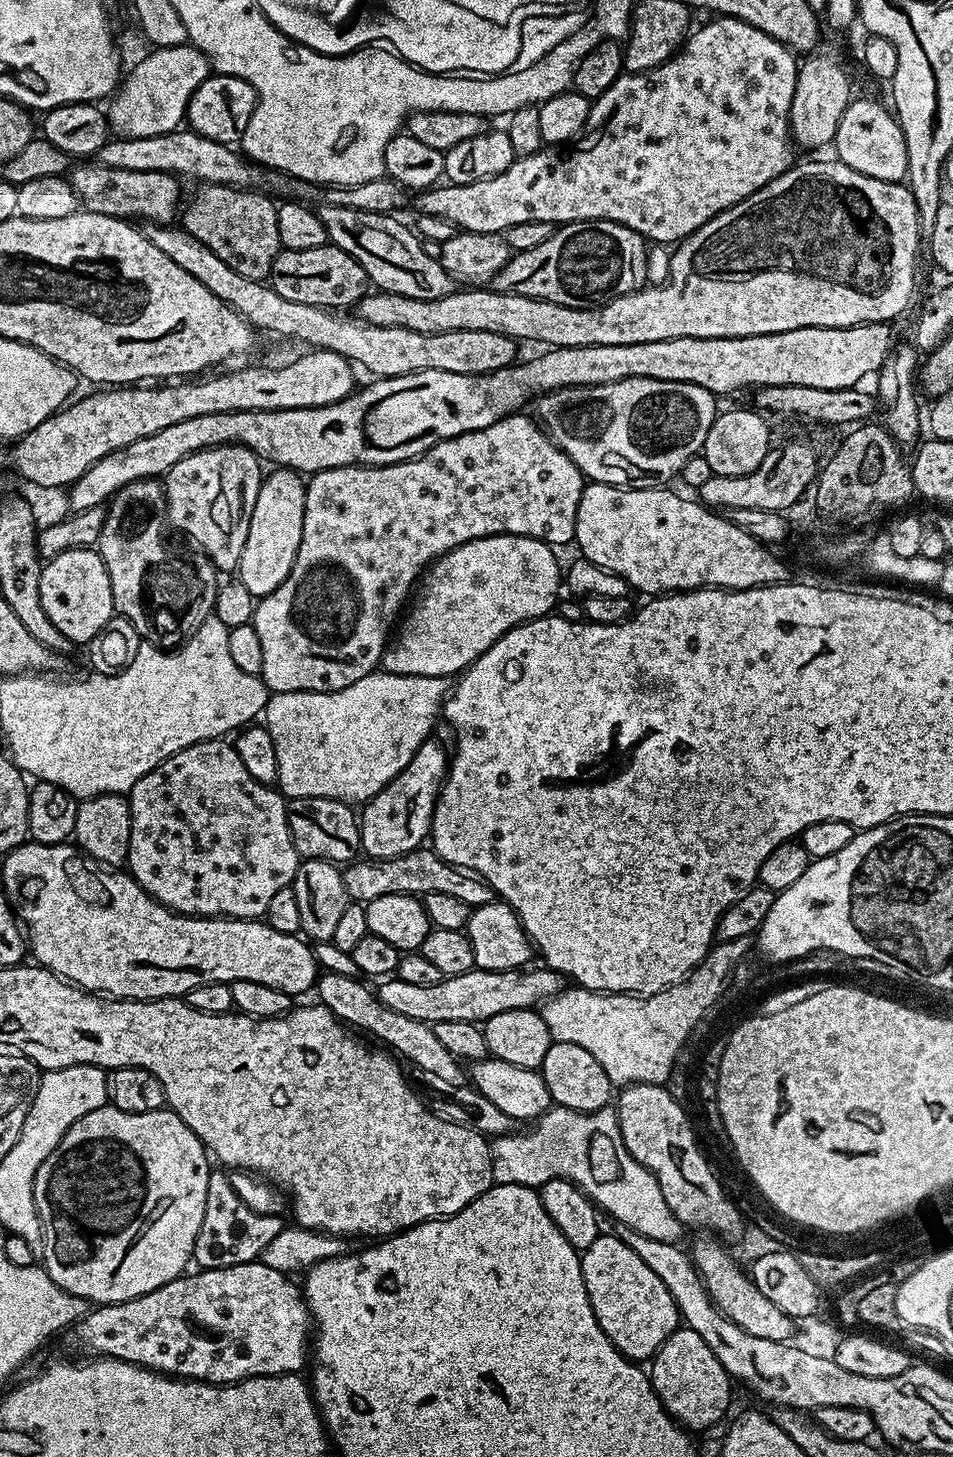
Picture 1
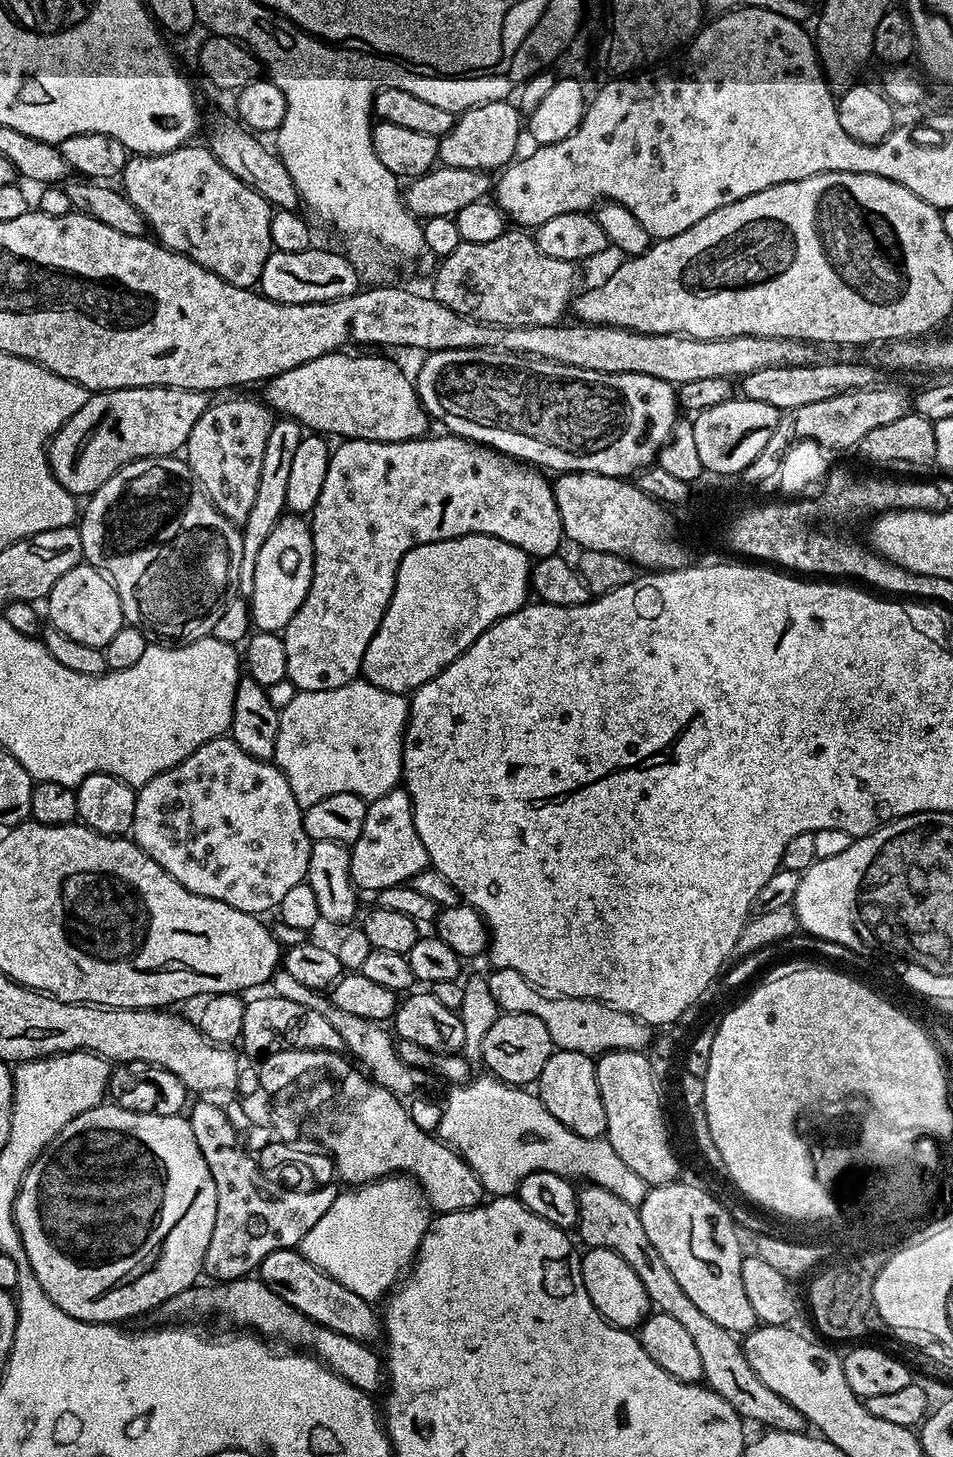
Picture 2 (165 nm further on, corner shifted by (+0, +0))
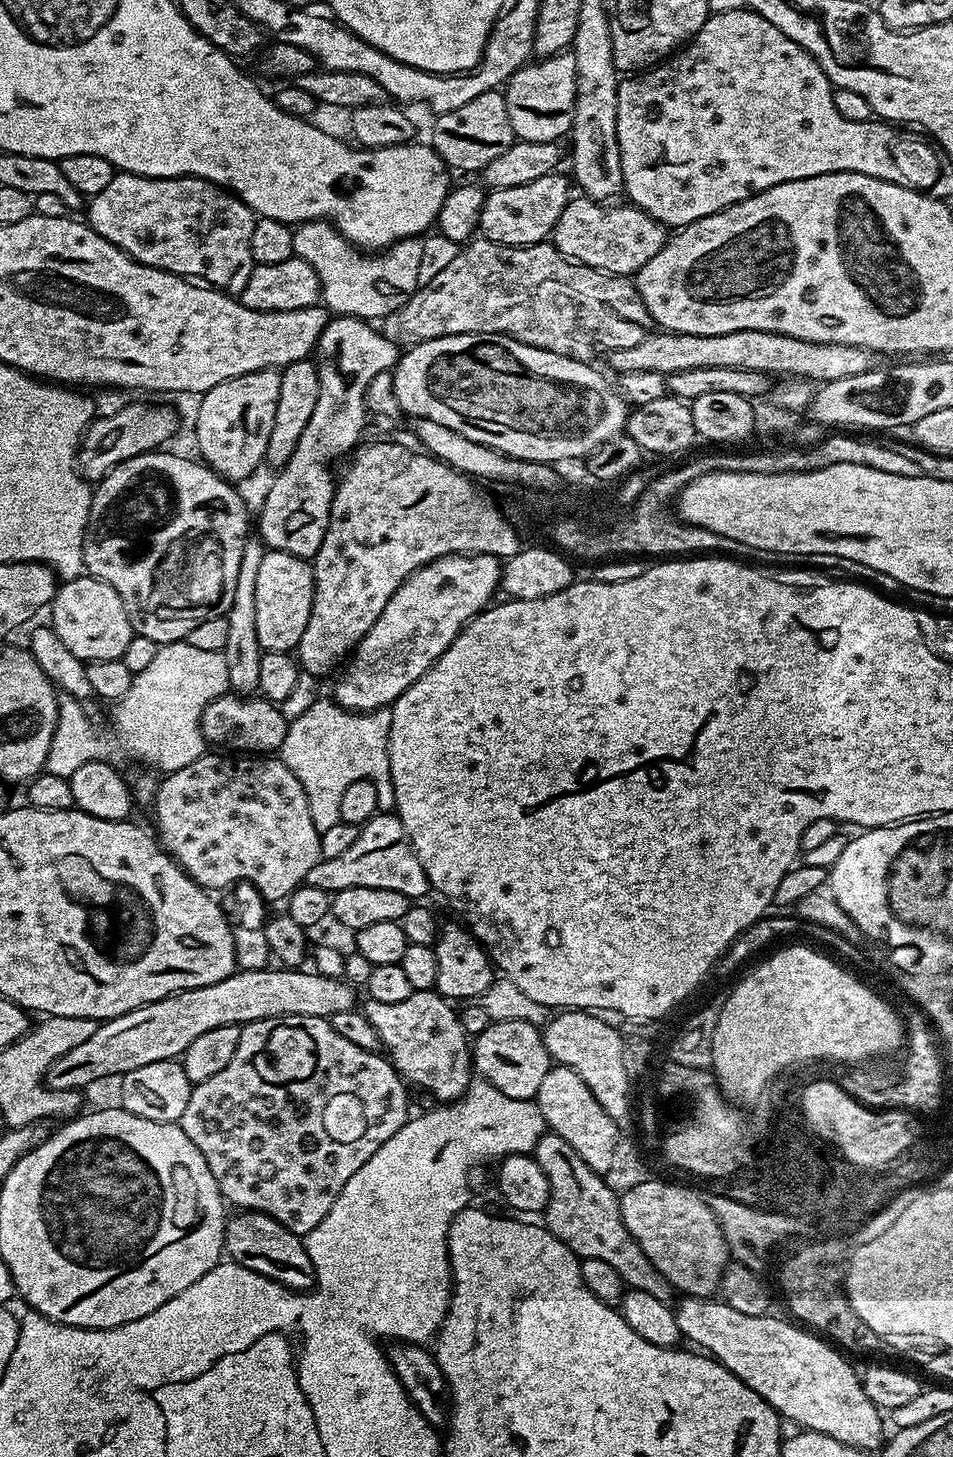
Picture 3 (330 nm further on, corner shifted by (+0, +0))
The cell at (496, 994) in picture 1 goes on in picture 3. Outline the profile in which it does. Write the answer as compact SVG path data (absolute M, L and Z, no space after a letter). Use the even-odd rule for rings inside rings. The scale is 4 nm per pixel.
M267 966L256 970L237 970L232 975L222 978L222 982L214 982L214 986L198 986L185 992L173 992L158 1002L150 1002L141 1008L130 1010L126 1014L116 1016L112 1020L97 1023L94 1034L86 1038L86 1042L78 1042L66 1054L55 1060L46 1073L47 1087L59 1092L75 1092L84 1090L87 1084L96 1084L107 1076L119 1078L130 1070L138 1070L138 1066L150 1066L150 1062L175 1060L183 1057L185 1050L194 1042L194 1038L206 1034L206 1030L218 1030L218 1026L241 1026L279 1016L322 1016L331 1018L334 1014L342 1014L342 1010L356 1008L357 989L345 979L338 976L323 976L315 970L293 970L283 966Z

